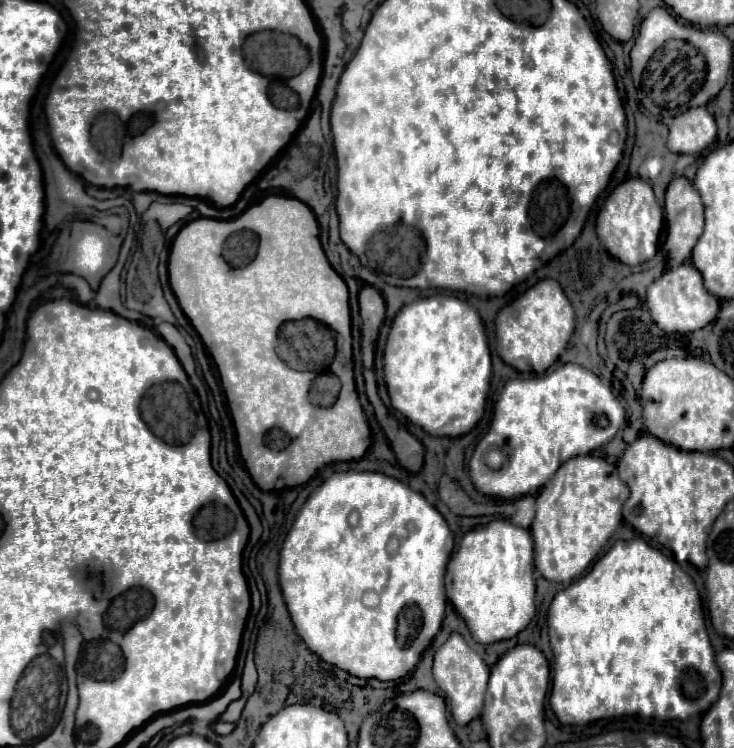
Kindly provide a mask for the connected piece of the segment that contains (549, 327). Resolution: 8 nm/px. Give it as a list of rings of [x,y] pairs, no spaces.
[[[541,280],[525,293],[499,310],[497,320],[497,352],[505,364],[519,372],[543,374],[565,350],[575,328],[575,312],[557,280]]]

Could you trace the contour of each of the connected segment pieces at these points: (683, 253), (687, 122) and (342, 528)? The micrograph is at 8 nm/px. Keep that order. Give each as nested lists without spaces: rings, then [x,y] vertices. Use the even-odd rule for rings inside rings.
[[[685,176],[671,180],[665,192],[667,240],[665,248],[673,262],[691,258],[691,250],[703,232],[703,202],[693,182]]]
[[[689,108],[679,114],[667,138],[667,148],[675,154],[701,154],[717,138],[715,118],[707,108]]]
[[[339,472],[339,474],[329,476],[307,498],[307,502],[299,510],[279,555],[279,584],[283,590],[283,598],[287,602],[287,608],[289,608],[289,614],[291,614],[291,620],[295,624],[297,634],[307,644],[307,648],[317,654],[321,660],[325,660],[327,664],[337,666],[353,676],[377,678],[383,682],[391,682],[391,680],[399,680],[403,676],[407,676],[415,668],[415,664],[419,662],[423,650],[431,644],[431,640],[435,638],[435,634],[441,628],[441,620],[443,620],[447,604],[443,576],[445,576],[445,568],[454,550],[454,545],[454,536],[449,530],[445,518],[423,498],[423,494],[411,490],[407,484],[403,484],[395,478],[389,478],[385,474],[379,474],[379,472]],[[367,592],[373,592],[377,596],[373,606],[365,604]]]

